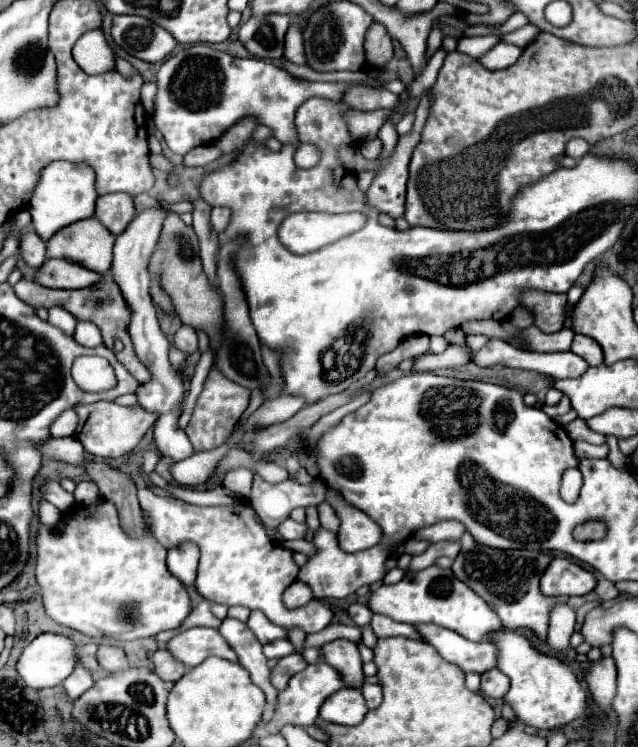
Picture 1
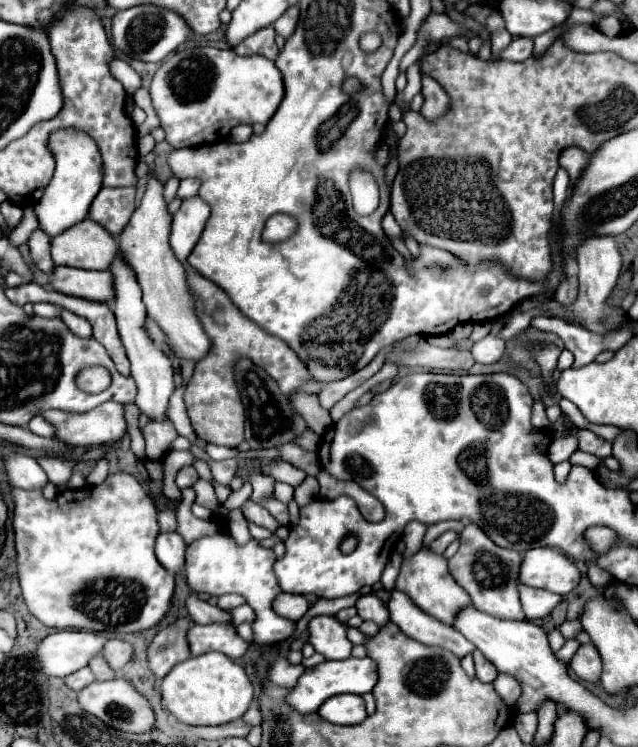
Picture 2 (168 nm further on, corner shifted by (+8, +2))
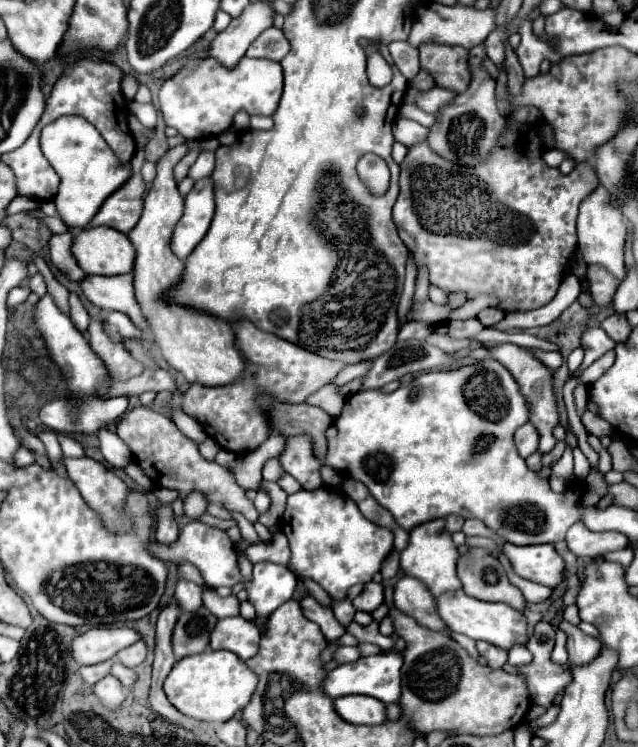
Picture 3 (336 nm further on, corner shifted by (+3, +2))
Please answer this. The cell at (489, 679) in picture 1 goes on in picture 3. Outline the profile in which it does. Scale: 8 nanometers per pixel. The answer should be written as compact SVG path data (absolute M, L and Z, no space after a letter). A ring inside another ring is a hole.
M478 641L476 649L478 649L478 653L482 657L486 657L488 667L492 667L492 669L500 669L506 663L506 659L508 659L508 653L504 649L500 649L496 645L490 645L486 641Z

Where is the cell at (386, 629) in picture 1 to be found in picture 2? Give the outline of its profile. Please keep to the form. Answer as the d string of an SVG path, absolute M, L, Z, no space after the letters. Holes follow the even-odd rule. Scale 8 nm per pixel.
M361 595L357 601L357 611L363 621L373 621L379 627L385 627L389 623L389 611L383 605L383 601L377 595Z

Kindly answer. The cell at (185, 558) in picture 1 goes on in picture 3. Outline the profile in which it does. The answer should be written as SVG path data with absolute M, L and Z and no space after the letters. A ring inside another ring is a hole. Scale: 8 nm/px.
M168 503L160 505L154 521L154 537L160 543L174 543L178 539L178 521L174 519L172 507Z

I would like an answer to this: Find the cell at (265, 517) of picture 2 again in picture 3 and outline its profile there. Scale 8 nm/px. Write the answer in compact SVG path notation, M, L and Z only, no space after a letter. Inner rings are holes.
M136 407L132 411L126 411L116 421L116 431L120 439L128 443L136 463L142 467L142 471L150 477L150 481L156 487L178 491L178 499L182 501L188 497L190 491L198 491L206 497L208 503L218 503L226 511L238 511L250 523L256 523L258 513L254 509L254 503L244 497L244 489L236 483L234 473L214 461L206 461L200 455L198 447L180 433L180 429L174 425L170 417L156 413L148 407Z

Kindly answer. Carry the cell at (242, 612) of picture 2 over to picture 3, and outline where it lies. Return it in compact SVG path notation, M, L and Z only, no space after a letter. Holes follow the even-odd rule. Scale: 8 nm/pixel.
M206 587L202 591L202 603L216 615L216 617L232 617L232 615L238 615L238 599L234 595L230 597L220 597L214 589Z

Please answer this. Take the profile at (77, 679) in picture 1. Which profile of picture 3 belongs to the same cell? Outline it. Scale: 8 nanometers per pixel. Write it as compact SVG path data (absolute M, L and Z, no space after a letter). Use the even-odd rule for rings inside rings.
M108 659L104 663L96 663L96 665L82 665L78 671L80 671L80 675L82 675L82 679L86 683L94 685L94 683L98 683L102 677L106 677L110 673L112 663L114 663L114 659Z

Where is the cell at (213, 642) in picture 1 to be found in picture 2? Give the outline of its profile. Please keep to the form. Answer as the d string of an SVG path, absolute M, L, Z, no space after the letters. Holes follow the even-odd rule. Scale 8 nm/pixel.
M193 623L187 631L187 643L191 649L191 655L203 655L209 651L219 651L231 659L239 659L249 645L237 635L233 625L197 625Z

